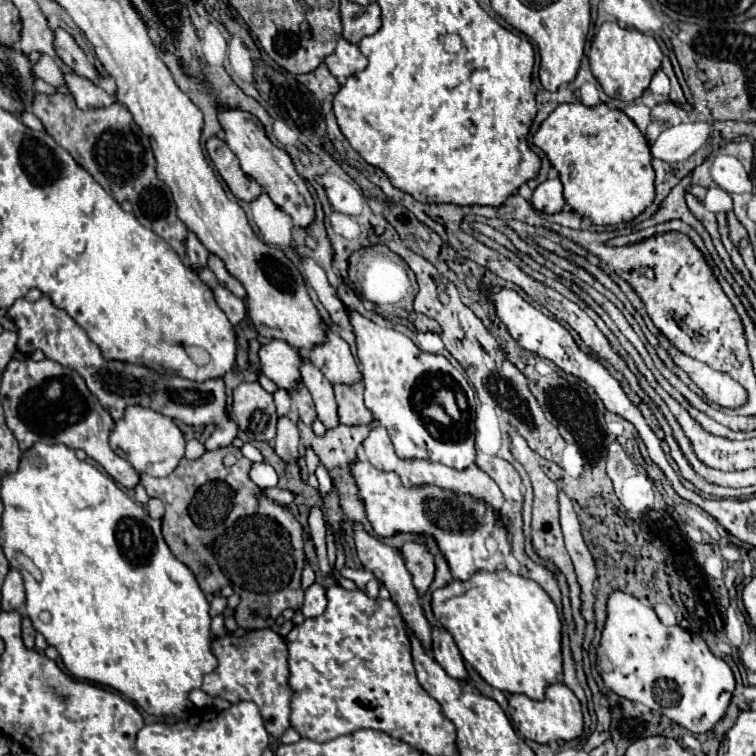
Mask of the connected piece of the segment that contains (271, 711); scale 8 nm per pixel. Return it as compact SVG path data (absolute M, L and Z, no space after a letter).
M270 628L252 630L246 636L224 636L214 638L212 652L218 658L218 666L214 672L204 676L202 690L210 696L220 696L232 704L242 700L252 700L264 718L268 734L274 738L282 738L282 734L290 728L290 704L292 704L292 688L290 688L290 668L288 668L288 648L280 634Z

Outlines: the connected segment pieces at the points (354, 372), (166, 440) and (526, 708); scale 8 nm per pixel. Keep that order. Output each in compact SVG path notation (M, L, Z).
M326 332L328 342L310 350L308 360L328 378L330 384L356 384L362 380L362 372L350 352L350 346L334 332Z
M142 406L126 408L124 418L116 420L116 426L110 434L110 448L120 458L128 460L138 474L150 476L168 476L184 458L184 444L184 434L172 418Z
M564 684L548 686L546 698L542 702L534 702L524 694L512 694L510 696L510 718L526 740L534 740L538 744L550 744L558 740L568 742L568 740L578 738L584 732L584 716L582 716L580 700Z

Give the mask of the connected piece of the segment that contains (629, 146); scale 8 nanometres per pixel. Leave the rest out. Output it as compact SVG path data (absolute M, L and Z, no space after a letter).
M576 102L576 104L560 104L560 106L542 122L542 126L538 128L538 132L534 134L534 144L544 150L544 154L546 154L548 160L552 162L552 166L560 172L560 180L562 180L562 184L564 184L564 198L566 198L566 202L568 202L580 216L590 218L590 220L592 220L594 224L598 224L598 226L602 226L602 224L604 224L604 226L614 226L614 224L630 222L630 220L634 220L638 214L642 214L642 212L654 202L654 196L656 196L656 190L654 190L654 168L652 168L652 154L650 154L648 140L646 140L646 136L636 128L636 124L634 124L624 112L620 112L620 110L612 110L612 108L608 108L606 104L598 104L598 106L592 106L592 108L588 108L588 106L580 104L580 102Z

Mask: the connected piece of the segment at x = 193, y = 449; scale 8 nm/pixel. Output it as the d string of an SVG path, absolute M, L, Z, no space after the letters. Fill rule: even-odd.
M190 440L190 442L186 444L186 458L188 458L188 460L200 458L204 452L206 452L206 448L204 448L204 444L200 444L198 440Z

